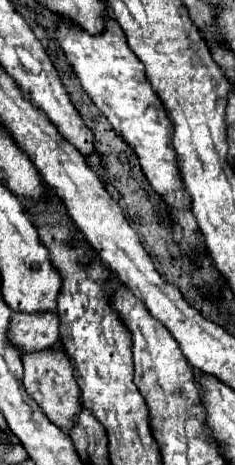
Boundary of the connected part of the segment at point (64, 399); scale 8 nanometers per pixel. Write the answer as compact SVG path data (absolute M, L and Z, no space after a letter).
M56 347L22 355L24 363L24 377L22 383L28 391L28 395L42 407L46 417L60 429L70 429L76 423L76 415L80 411L80 387L74 379L72 365L64 351L58 351Z

